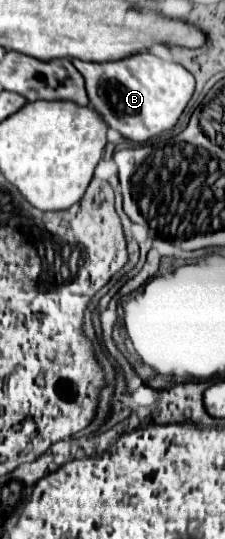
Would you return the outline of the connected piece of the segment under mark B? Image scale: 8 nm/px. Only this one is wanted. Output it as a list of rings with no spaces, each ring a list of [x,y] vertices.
[[[149,52],[131,54],[113,62],[73,60],[73,64],[85,78],[93,110],[101,114],[109,128],[121,132],[133,142],[145,142],[151,136],[173,128],[195,88],[195,78],[187,68],[179,62],[161,60]]]

